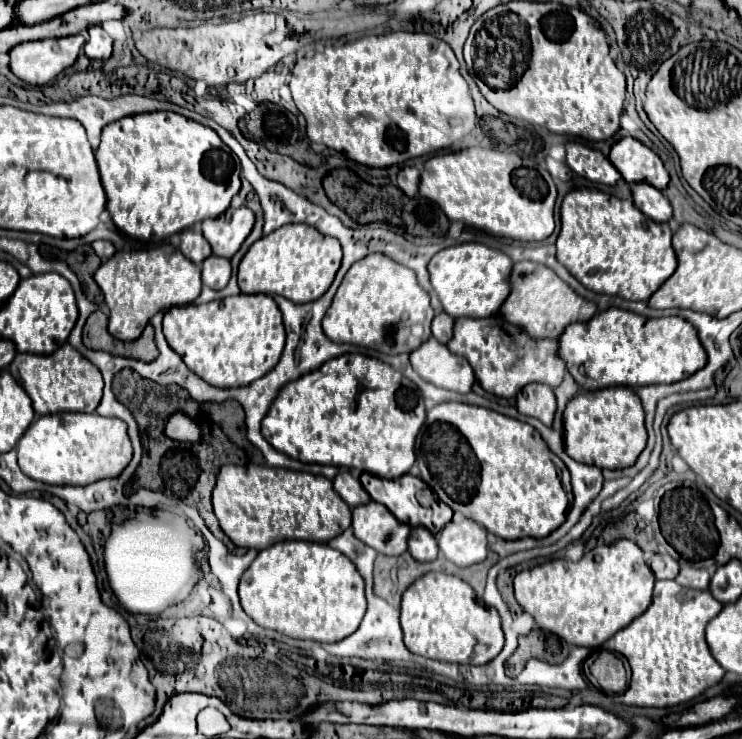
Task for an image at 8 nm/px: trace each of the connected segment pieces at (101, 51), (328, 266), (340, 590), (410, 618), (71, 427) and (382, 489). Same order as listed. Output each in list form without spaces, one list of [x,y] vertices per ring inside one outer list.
[[[90,26],[88,34],[90,40],[84,46],[86,56],[90,60],[108,60],[112,54],[112,38],[100,26]]]
[[[286,224],[256,240],[238,268],[238,284],[246,294],[280,294],[292,302],[318,300],[332,284],[342,262],[340,242],[308,224]]]
[[[286,540],[262,552],[240,578],[240,604],[262,628],[298,640],[338,642],[356,632],[366,612],[364,582],[356,566],[328,544]]]
[[[428,572],[426,576],[418,578],[414,582],[414,586],[410,586],[402,594],[400,624],[402,624],[402,630],[404,630],[404,644],[412,654],[432,658],[432,660],[440,660],[440,662],[482,666],[482,664],[494,660],[504,646],[504,632],[502,632],[502,626],[500,626],[498,612],[490,606],[486,608],[482,598],[478,598],[466,582],[462,582],[456,576],[442,574],[442,572]]]
[[[64,412],[40,416],[18,442],[18,466],[32,480],[46,484],[84,486],[118,476],[132,458],[126,424],[120,418],[104,418],[96,412]]]
[[[362,474],[360,482],[362,482],[364,490],[372,496],[372,500],[382,502],[400,522],[406,522],[408,526],[424,526],[432,534],[436,534],[452,520],[450,506],[440,502],[436,498],[436,494],[430,490],[430,486],[416,476],[404,474],[402,478],[396,478],[396,480],[382,480],[382,478],[372,476],[372,474]]]

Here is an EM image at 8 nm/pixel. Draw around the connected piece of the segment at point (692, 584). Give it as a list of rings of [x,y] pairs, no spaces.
[[[684,566],[676,578],[678,584],[686,586],[686,588],[698,588],[698,590],[708,590],[710,586],[710,574],[702,568],[694,568],[694,566]]]

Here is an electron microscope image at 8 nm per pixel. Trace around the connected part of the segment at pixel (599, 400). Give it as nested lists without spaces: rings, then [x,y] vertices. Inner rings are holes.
[[[614,386],[574,396],[564,410],[564,446],[570,458],[598,468],[628,468],[646,446],[644,410],[632,388]]]

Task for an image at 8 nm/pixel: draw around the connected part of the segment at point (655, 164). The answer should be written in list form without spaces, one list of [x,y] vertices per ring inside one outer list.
[[[624,138],[612,146],[608,154],[614,168],[622,174],[626,182],[646,182],[658,190],[664,190],[670,182],[662,160],[634,138]]]

